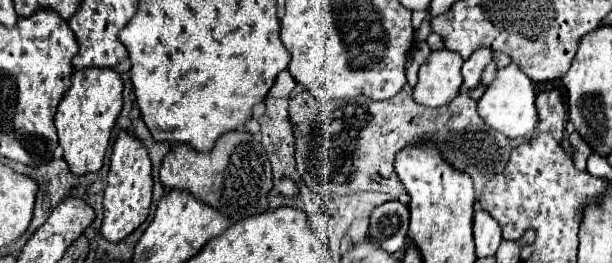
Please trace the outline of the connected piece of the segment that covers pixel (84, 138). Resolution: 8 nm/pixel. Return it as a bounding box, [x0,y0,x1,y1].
[55,69,123,175]

